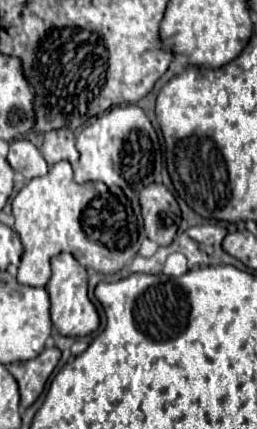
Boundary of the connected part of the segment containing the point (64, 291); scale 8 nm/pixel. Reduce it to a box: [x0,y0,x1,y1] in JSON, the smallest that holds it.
[47,253,99,337]

